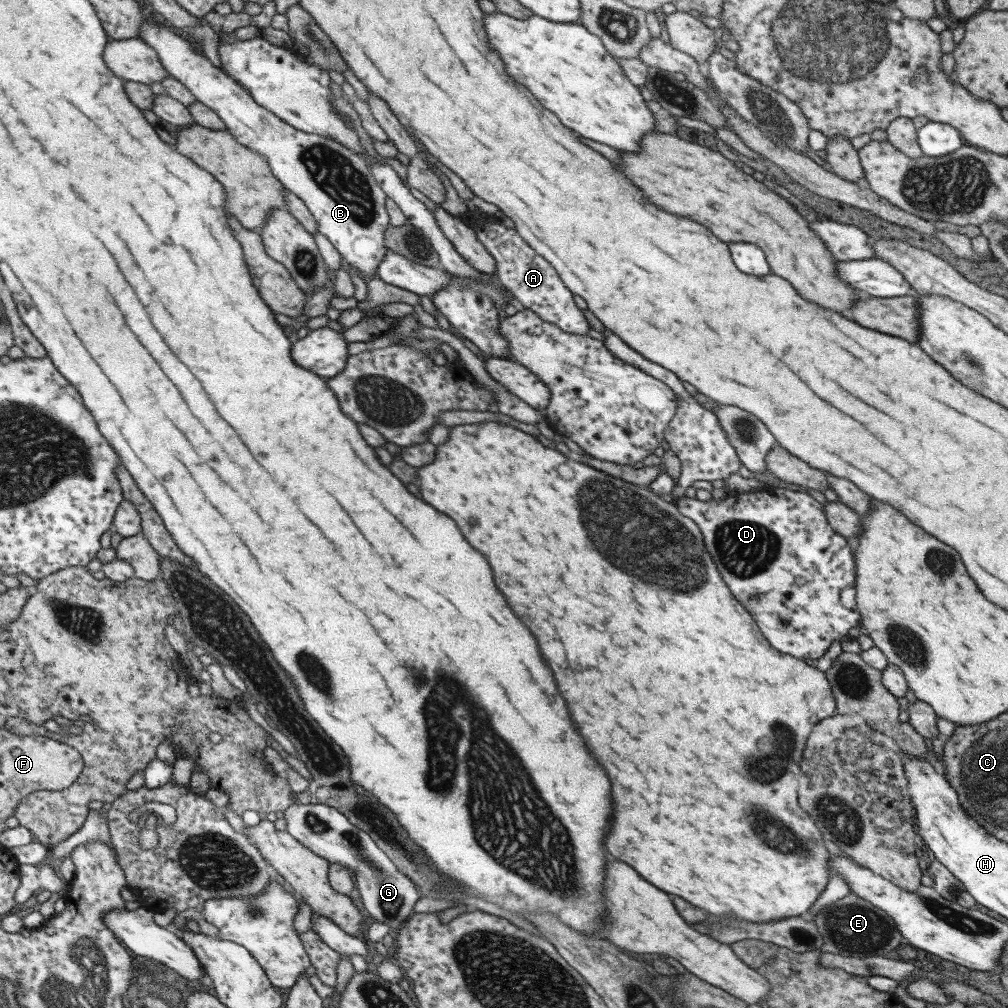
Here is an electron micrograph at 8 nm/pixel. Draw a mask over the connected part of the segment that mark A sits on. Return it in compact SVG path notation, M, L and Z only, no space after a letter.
M479 216L471 224L471 229L487 251L495 260L495 274L499 284L511 292L511 297L518 300L523 308L535 312L541 320L554 324L563 332L569 334L585 335L590 326L582 315L582 312L573 303L565 285L561 282L557 272L544 258L533 251L521 236L512 228L507 228L502 224L486 221Z

